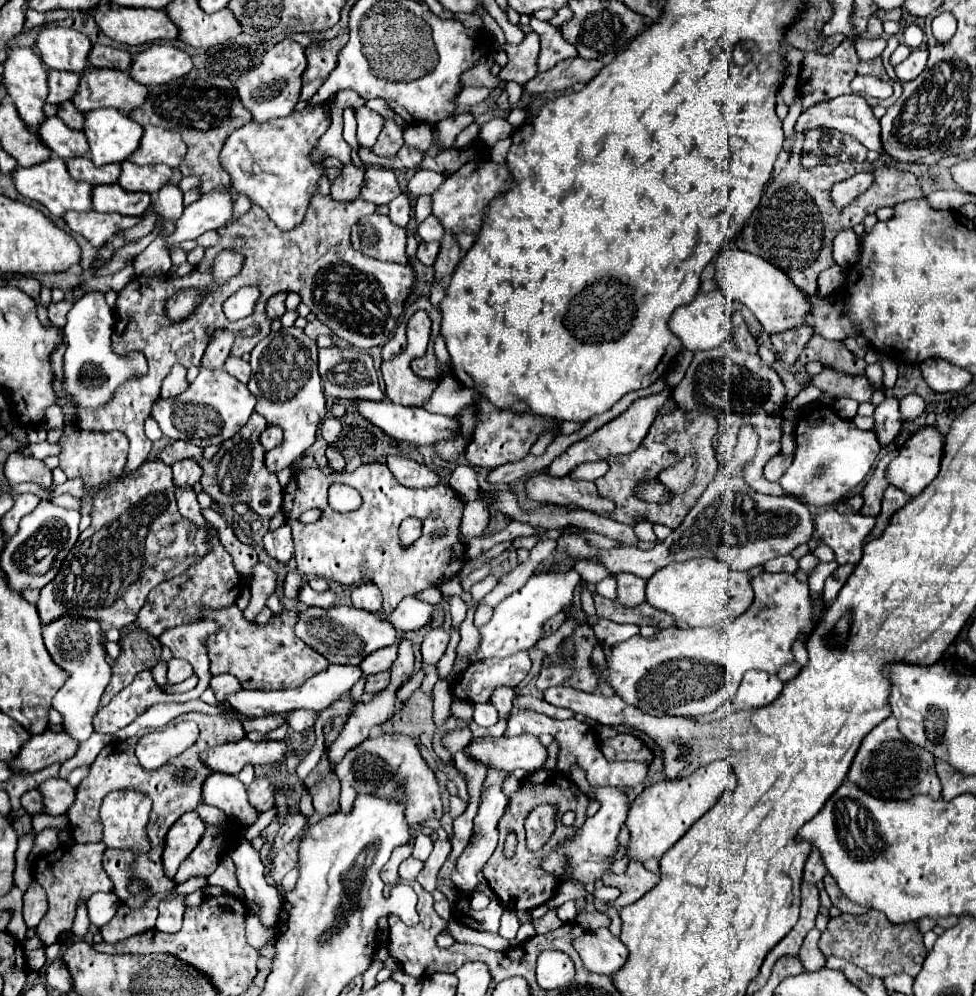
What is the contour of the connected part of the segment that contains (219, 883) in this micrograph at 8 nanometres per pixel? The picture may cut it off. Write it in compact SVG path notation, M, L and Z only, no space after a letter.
M229 857L221 859L217 871L213 875L209 875L207 879L207 885L201 889L201 891L207 891L211 887L221 887L225 889L227 893L235 893L239 897L241 893L241 887L237 885L237 877L235 877L235 869L233 869L233 861Z

